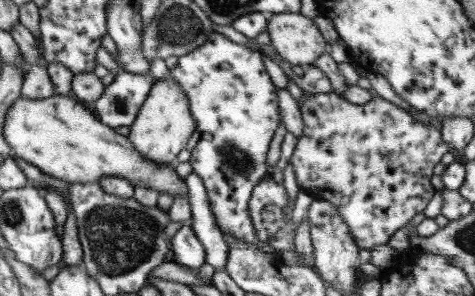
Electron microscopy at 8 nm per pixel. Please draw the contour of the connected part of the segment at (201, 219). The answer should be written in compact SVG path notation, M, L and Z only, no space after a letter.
M193 171L184 178L189 190L191 208L191 228L206 252L206 262L215 270L227 266L229 246L225 242L224 234L218 228L215 215L211 210L203 179Z

